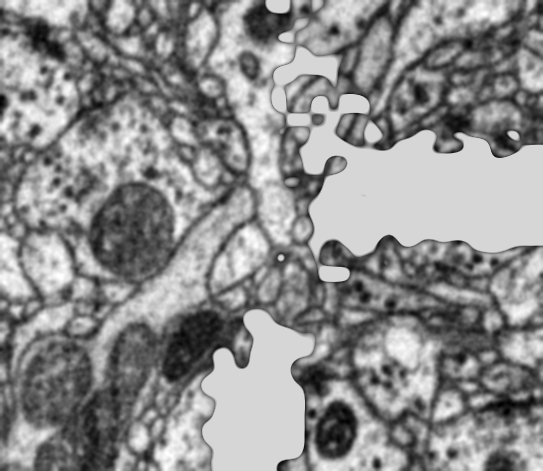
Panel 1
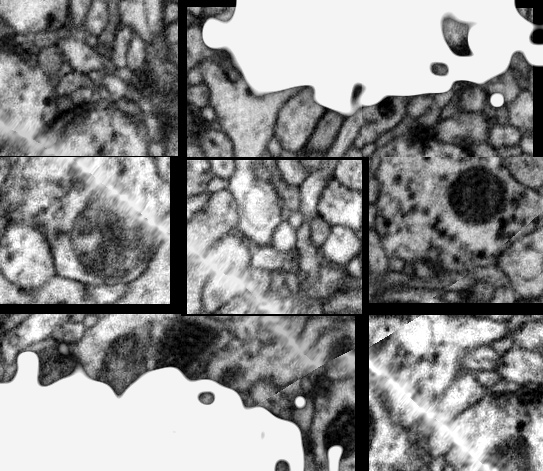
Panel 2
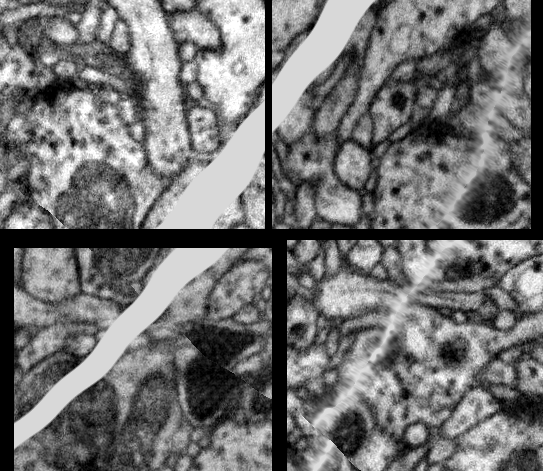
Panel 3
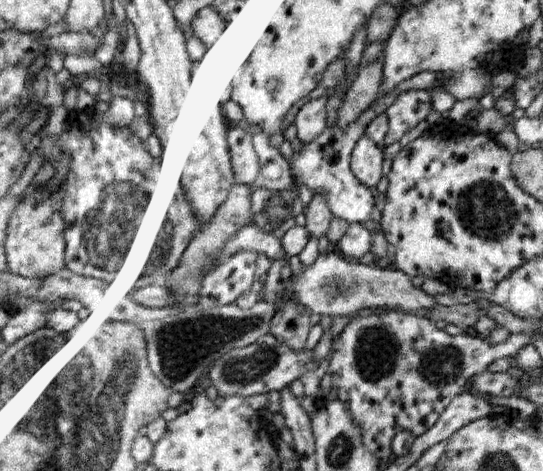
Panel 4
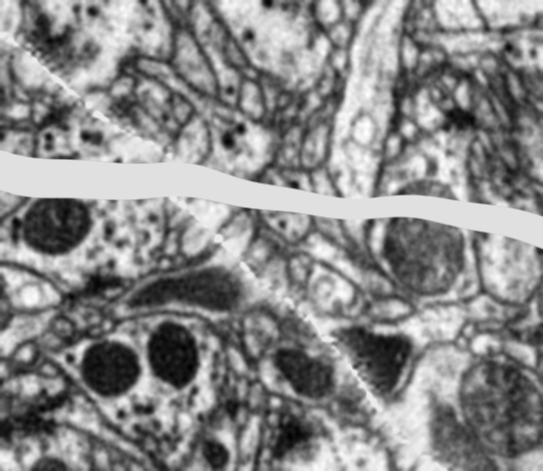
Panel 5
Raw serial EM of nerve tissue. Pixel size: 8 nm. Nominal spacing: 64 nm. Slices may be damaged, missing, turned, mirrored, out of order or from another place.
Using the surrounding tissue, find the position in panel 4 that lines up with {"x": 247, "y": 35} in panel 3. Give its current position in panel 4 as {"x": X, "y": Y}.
{"x": 281, "y": 52}

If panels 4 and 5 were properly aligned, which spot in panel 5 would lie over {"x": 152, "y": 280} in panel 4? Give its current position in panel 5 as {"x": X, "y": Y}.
{"x": 401, "y": 293}

